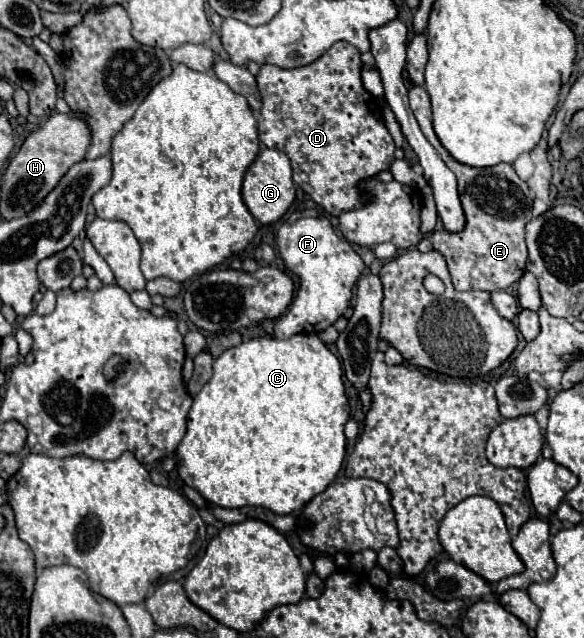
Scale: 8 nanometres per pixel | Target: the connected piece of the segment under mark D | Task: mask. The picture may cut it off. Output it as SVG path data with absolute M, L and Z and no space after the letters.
M338 41L310 65L280 69L266 63L256 75L262 97L258 115L260 141L288 155L294 183L334 217L360 209L370 201L360 191L360 183L386 171L396 151L384 125L382 109L376 97L364 89L360 73L360 51L350 43Z

